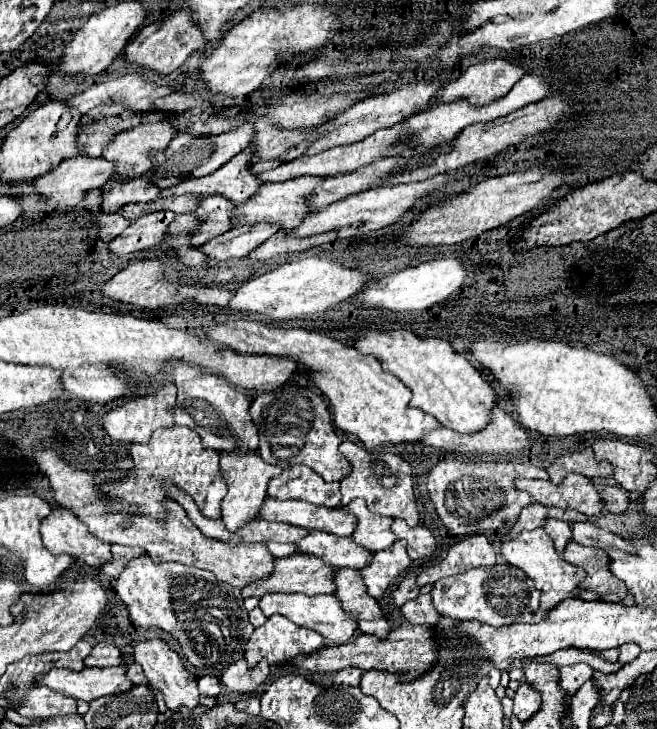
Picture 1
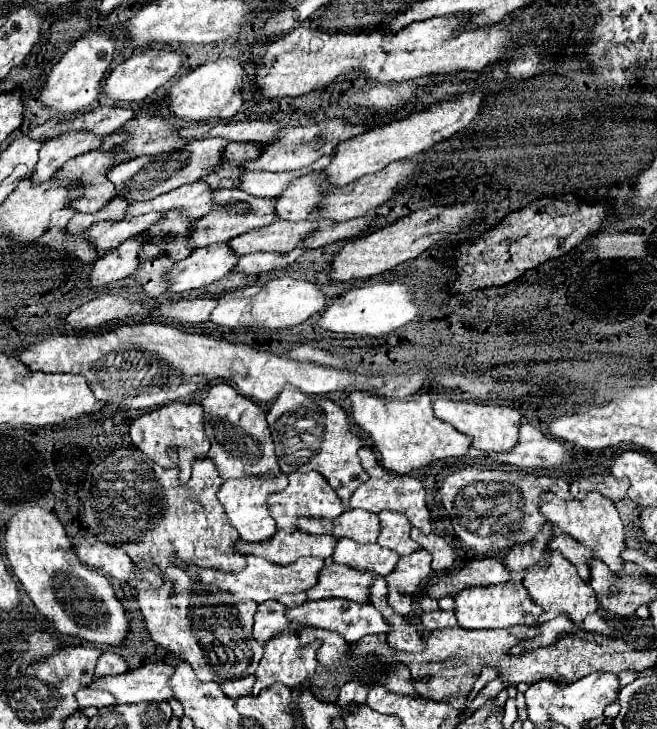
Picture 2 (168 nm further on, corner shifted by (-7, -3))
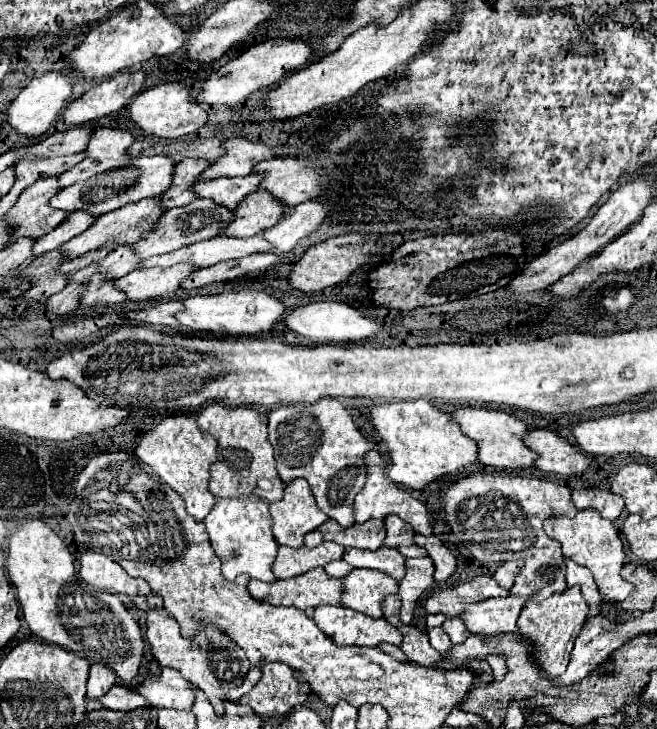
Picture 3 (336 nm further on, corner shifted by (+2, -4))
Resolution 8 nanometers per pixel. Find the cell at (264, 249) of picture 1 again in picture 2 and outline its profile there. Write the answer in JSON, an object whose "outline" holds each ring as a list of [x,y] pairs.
{"outline":[[[298,247],[284,255],[269,252],[242,255],[232,271],[240,271],[240,273],[246,273],[246,275],[252,275],[252,273],[262,273],[262,271],[282,269],[296,261],[306,250],[305,247]]]}

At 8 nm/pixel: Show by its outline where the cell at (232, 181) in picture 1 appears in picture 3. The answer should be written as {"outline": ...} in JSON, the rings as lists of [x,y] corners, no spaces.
{"outline":[[[159,196],[157,198],[147,198],[147,200],[139,200],[139,204],[127,204],[119,210],[101,214],[97,218],[97,222],[85,230],[83,234],[71,238],[67,244],[63,244],[63,252],[69,258],[77,258],[89,250],[97,250],[101,246],[105,246],[107,240],[115,240],[117,244],[135,244],[135,240],[139,240],[139,236],[143,236],[143,232],[151,232],[151,228],[155,228],[155,224],[159,222],[159,218],[163,216],[163,204],[159,204]]]}

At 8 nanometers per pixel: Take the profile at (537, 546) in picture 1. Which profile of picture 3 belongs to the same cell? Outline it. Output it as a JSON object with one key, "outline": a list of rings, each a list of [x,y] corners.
{"outline":[[[579,586],[575,588],[567,588],[561,594],[549,596],[545,600],[537,600],[535,596],[531,600],[527,600],[527,604],[521,610],[521,616],[517,620],[519,626],[519,634],[527,640],[531,640],[533,644],[533,652],[535,652],[535,662],[537,666],[541,666],[545,670],[547,676],[557,678],[565,672],[567,664],[569,664],[569,654],[573,650],[575,638],[579,634],[579,630],[583,628],[583,624],[587,622],[587,602],[583,600]]]}

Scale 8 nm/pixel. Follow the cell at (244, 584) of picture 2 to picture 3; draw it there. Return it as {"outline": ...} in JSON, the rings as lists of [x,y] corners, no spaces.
{"outline":[[[311,568],[311,572],[293,576],[291,580],[249,580],[249,592],[255,596],[255,600],[263,600],[275,606],[295,606],[299,610],[315,608],[321,604],[339,606],[341,588],[341,580],[327,576],[323,568]]]}

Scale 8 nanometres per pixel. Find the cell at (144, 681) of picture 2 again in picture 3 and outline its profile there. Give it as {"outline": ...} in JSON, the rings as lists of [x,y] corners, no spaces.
{"outline":[[[161,668],[161,672],[147,674],[145,680],[137,686],[129,686],[129,690],[143,696],[151,708],[175,708],[189,710],[193,704],[193,692],[189,690],[189,682],[173,668]]]}

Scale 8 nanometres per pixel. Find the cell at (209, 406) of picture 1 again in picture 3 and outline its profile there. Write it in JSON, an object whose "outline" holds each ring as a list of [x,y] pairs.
{"outline":[[[211,402],[197,414],[197,424],[203,432],[215,436],[219,448],[219,460],[211,464],[209,492],[213,496],[237,498],[241,494],[257,494],[269,502],[277,502],[283,496],[283,482],[275,468],[273,446],[267,442],[267,424],[263,424],[257,410],[247,406],[229,408],[225,404]]]}

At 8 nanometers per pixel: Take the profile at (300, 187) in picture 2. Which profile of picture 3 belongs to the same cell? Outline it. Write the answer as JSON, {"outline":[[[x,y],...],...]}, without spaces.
{"outline":[[[253,192],[235,210],[235,220],[229,224],[223,232],[229,236],[255,236],[259,232],[265,232],[273,228],[279,222],[279,216],[283,216],[285,204],[279,204],[279,200],[271,200],[267,192]]]}

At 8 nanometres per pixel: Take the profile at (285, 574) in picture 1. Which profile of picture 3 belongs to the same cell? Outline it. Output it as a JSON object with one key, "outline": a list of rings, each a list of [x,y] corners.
{"outline":[[[355,568],[343,578],[343,596],[341,604],[345,608],[353,608],[371,618],[381,618],[381,602],[387,594],[397,592],[397,580],[377,572]]]}

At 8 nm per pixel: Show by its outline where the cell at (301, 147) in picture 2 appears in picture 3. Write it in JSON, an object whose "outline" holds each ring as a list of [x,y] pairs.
{"outline":[[[229,138],[225,142],[227,154],[217,158],[203,174],[201,180],[221,178],[221,176],[249,176],[255,164],[275,158],[275,150],[265,142],[251,142],[247,138]]]}

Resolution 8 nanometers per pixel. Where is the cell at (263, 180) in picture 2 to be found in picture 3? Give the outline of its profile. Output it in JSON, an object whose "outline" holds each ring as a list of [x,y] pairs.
{"outline":[[[249,174],[245,178],[215,178],[215,180],[199,180],[195,184],[195,192],[199,198],[211,198],[217,204],[223,204],[231,210],[239,206],[243,196],[249,196],[259,188],[259,176]]]}

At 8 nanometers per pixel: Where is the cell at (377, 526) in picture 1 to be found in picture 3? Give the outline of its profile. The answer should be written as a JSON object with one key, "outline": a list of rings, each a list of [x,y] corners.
{"outline":[[[385,516],[385,528],[387,528],[387,536],[385,536],[385,544],[387,546],[397,548],[407,558],[427,556],[425,548],[421,548],[421,546],[417,546],[413,542],[413,530],[411,530],[411,526],[405,524],[399,516]]]}

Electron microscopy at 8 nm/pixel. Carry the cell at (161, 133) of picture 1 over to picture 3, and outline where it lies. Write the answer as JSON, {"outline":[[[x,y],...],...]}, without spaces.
{"outline":[[[49,176],[31,184],[15,202],[15,206],[7,212],[7,222],[13,226],[13,236],[9,242],[15,242],[19,236],[39,238],[53,228],[57,228],[63,220],[67,220],[69,212],[55,210],[49,206],[51,196],[59,192],[59,176]]]}

